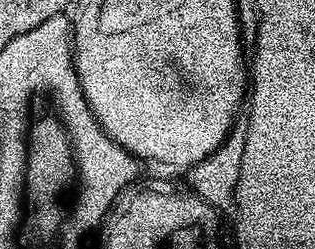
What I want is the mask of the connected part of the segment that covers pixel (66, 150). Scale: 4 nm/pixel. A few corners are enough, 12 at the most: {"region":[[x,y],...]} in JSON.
{"region":[[57,118],[33,120],[26,152],[28,211],[46,231],[76,175]]}

